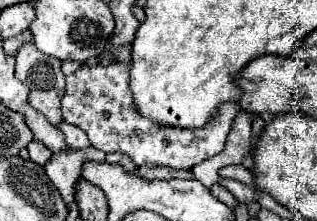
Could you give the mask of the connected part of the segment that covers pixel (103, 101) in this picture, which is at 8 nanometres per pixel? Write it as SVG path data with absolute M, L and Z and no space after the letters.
M130 61L108 63L108 65L88 65L84 63L76 73L66 77L66 93L62 97L64 121L78 125L90 139L90 145L106 153L120 151L130 155L130 159L140 165L164 165L174 169L192 169L208 157L218 155L224 149L226 137L238 115L236 103L222 103L216 119L200 129L184 127L162 127L144 115L134 111L134 99L130 95Z

